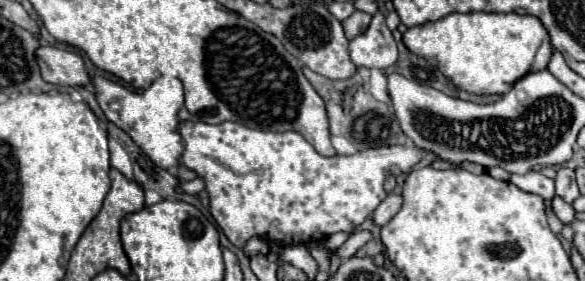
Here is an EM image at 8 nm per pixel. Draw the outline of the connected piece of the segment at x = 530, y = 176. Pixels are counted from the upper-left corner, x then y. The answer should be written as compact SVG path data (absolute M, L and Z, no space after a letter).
M532 170L528 174L522 174L522 176L512 174L510 182L516 184L524 192L532 192L532 194L542 196L544 200L552 200L556 196L556 192L554 192L554 180L548 178L548 176L544 176L542 172L536 172L536 170Z

